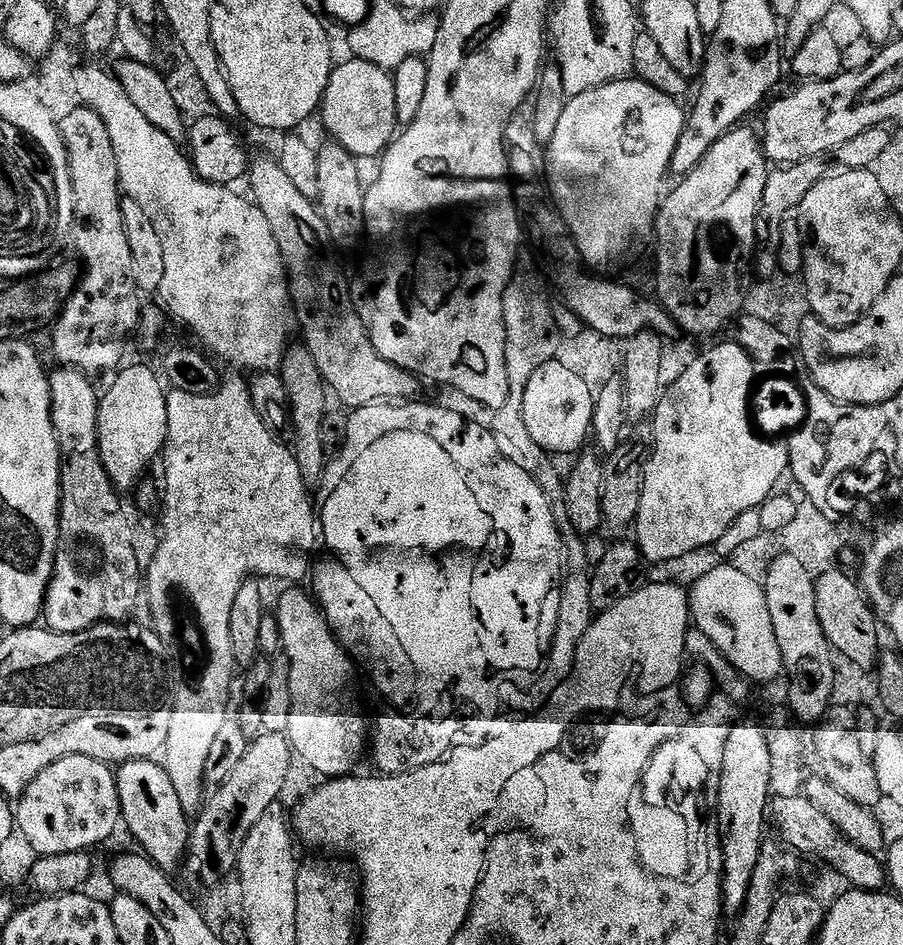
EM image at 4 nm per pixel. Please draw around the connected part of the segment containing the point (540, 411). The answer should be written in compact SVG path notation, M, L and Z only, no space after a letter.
M556 358L538 365L533 370L528 385L523 385L522 391L526 430L530 430L530 438L534 438L534 442L538 442L538 446L542 446L545 452L579 453L579 448L584 443L589 443L596 405L594 393L563 359Z

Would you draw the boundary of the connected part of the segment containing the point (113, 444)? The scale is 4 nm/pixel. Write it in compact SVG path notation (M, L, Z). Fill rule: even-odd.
M130 364L121 367L111 377L112 385L105 392L103 389L98 410L98 450L102 466L106 468L112 485L124 494L132 487L133 491L145 479L144 471L155 460L157 463L168 433L168 392L157 369L155 372L144 364Z

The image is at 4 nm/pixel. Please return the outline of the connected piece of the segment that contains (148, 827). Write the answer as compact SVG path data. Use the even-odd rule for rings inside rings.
M155 759L128 760L115 769L116 789L120 799L123 827L141 844L143 855L153 860L159 868L173 870L183 865L188 851L190 816L184 813L185 801L180 799L174 782L170 782L167 767L156 764Z

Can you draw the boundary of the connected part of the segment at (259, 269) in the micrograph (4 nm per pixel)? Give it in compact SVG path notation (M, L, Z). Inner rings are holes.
M176 143L173 147L159 147L152 152L147 152L144 156L128 156L123 162L124 178L120 184L126 184L123 195L127 199L138 202L143 210L157 227L158 235L162 240L162 248L165 250L165 278L162 293L159 298L168 307L168 312L176 320L181 320L202 343L213 357L220 357L221 365L229 364L232 368L237 368L240 372L255 374L257 372L271 372L279 369L280 363L284 361L284 354L289 347L288 341L288 316L290 320L290 293L288 291L288 272L282 262L282 254L278 250L278 242L274 242L274 230L270 230L270 222L266 222L266 214L247 195L239 196L232 192L231 187L222 184L212 184L201 178L195 171L191 159L182 151L181 145Z

